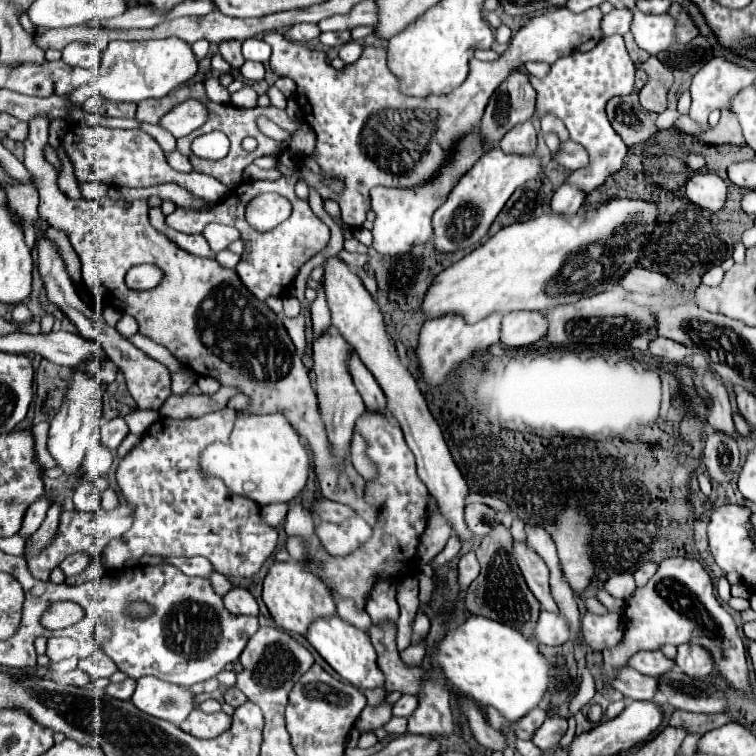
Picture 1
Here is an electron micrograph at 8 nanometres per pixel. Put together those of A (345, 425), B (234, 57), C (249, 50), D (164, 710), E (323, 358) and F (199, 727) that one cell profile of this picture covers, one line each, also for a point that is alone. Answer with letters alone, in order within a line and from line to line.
A E
B
C
D
F

